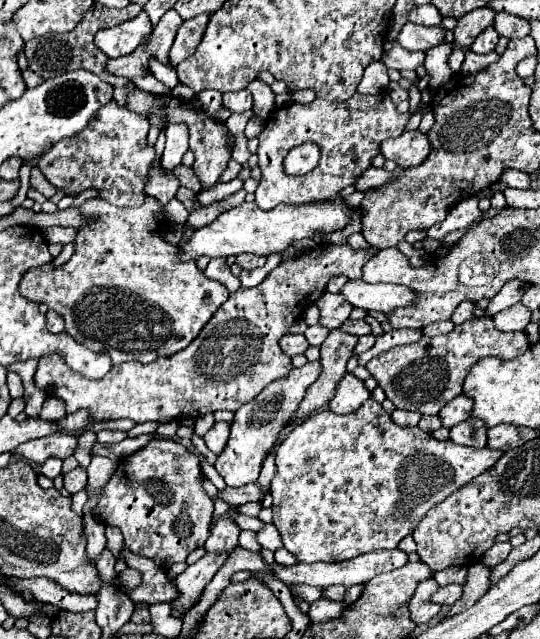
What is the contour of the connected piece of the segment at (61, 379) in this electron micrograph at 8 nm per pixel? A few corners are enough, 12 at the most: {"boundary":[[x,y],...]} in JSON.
{"boundary":[[321,242],[229,294],[183,352],[103,380],[39,360],[67,414],[235,412],[291,358],[279,338],[377,252]]}

